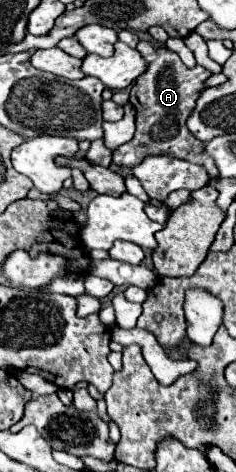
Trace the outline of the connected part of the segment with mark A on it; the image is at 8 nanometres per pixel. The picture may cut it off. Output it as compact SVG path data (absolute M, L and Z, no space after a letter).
M141 39L137 49L149 63L147 71L131 87L131 103L137 111L137 131L129 143L113 151L113 163L133 167L147 155L173 155L177 159L203 165L207 167L209 177L217 177L219 169L215 169L215 161L209 155L203 155L203 141L195 139L185 125L187 115L191 115L195 109L195 101L205 89L205 81L211 77L211 73L201 65L195 65L193 69L185 67L175 51L147 39Z

